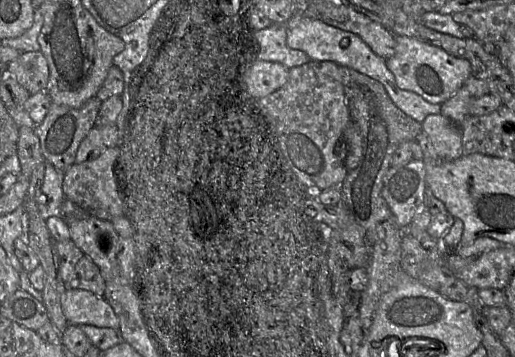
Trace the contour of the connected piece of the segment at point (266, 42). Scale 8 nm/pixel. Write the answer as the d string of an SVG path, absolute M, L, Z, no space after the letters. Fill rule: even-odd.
M272 24L255 31L254 36L259 45L258 60L278 62L289 69L311 61L305 52L288 47L285 24Z

